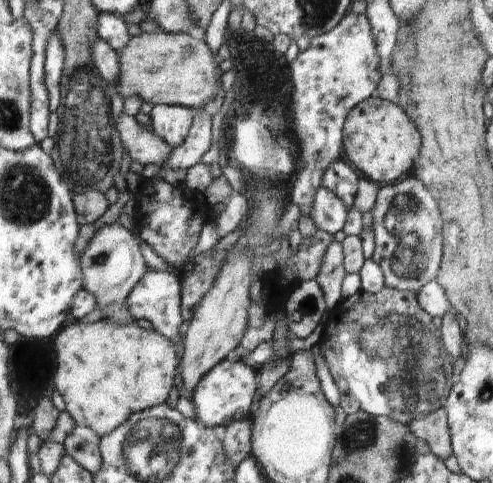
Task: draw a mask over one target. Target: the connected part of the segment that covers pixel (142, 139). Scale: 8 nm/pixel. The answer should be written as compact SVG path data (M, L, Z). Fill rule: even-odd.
M110 92L110 116L115 121L115 128L119 131L124 150L132 161L146 164L165 163L172 148L161 140L155 131L138 124L135 117L123 111L123 98L121 95Z

